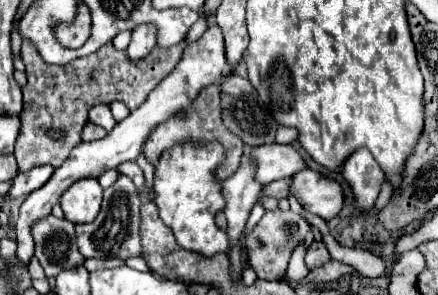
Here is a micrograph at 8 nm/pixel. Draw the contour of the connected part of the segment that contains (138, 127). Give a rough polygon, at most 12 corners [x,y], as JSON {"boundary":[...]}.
{"boundary":[[210,25],[126,119],[80,143],[18,215],[16,265],[34,255],[32,223],[82,177],[136,161],[150,131],[218,83],[224,37]]}

